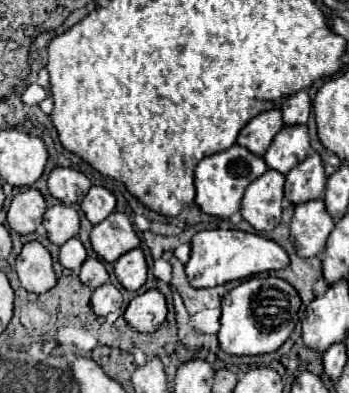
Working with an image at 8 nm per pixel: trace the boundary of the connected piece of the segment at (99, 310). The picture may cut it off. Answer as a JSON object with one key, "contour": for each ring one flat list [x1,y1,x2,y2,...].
{"contour":[[105,283,93,291,91,305,93,305,93,311,97,315,103,315,103,317,113,313,113,311,119,311,123,305,121,291,117,287,113,287,111,283]]}

